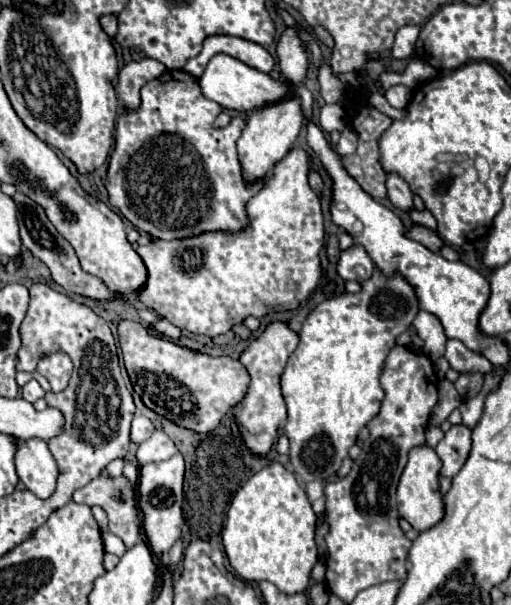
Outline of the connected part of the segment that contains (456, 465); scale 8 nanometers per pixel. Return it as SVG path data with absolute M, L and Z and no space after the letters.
M460 423L460 425L452 425L444 439L436 445L436 453L442 459L442 471L440 475L446 477L454 477L466 463L470 449L472 449L472 439L470 439L470 429Z

